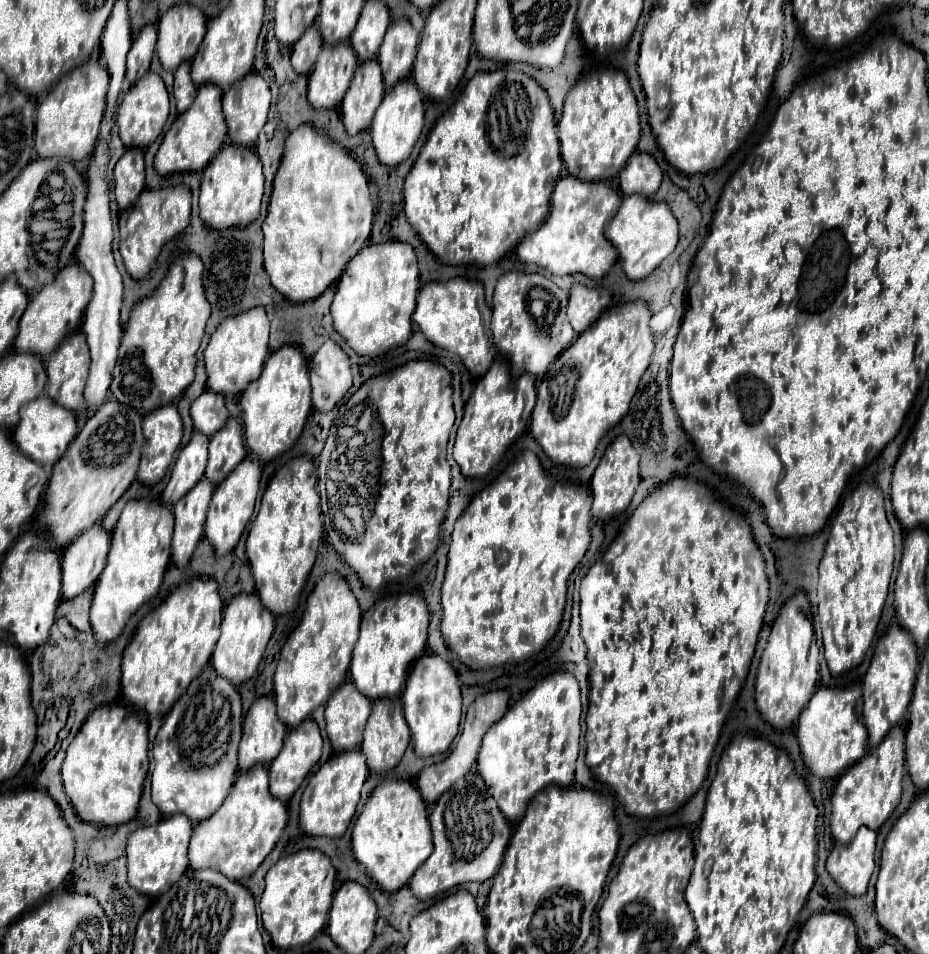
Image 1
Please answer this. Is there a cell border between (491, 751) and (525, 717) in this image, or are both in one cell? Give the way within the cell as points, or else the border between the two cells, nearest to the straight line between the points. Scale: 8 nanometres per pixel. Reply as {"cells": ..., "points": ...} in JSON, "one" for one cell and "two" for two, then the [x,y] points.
{"cells":"one","points":[[504,729]]}

